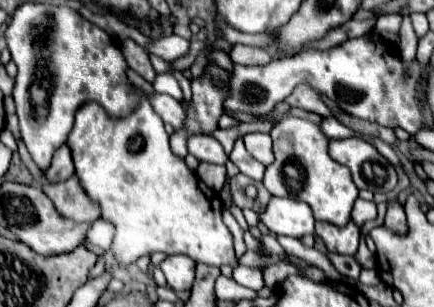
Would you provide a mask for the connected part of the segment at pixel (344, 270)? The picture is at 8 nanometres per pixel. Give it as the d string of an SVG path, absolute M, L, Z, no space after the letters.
M315 234L315 250L323 252L323 254L331 260L331 264L335 266L337 272L341 272L341 274L345 274L345 276L349 276L349 278L353 278L353 280L359 278L359 264L357 264L357 260L355 260L353 256L343 256L343 254L333 254L333 252L329 252L329 250L325 248L325 244L321 242L321 238L317 238L317 234Z

